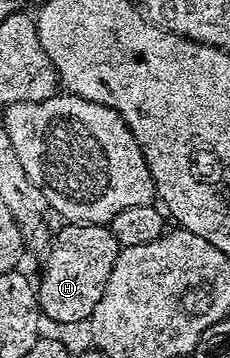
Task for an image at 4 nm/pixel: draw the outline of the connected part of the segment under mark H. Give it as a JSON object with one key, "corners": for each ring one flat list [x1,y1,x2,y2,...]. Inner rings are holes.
{"corners":[[64,224,61,230,55,231,54,237,47,247,48,259,44,262,44,271,38,278,38,301,41,315,52,322,61,322,64,326,72,326,75,322,87,323,92,317,94,308,98,308,98,300,102,300,102,292,106,292,106,284,110,280,110,272,118,260,122,249,120,241,112,235,111,229,104,224]]}

